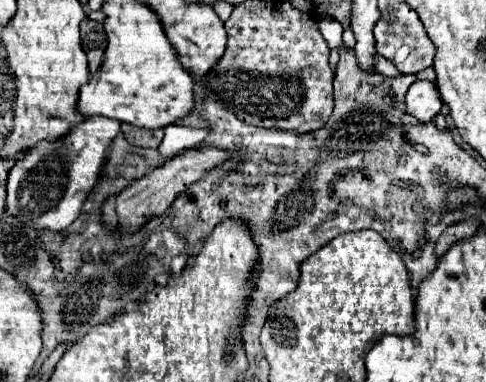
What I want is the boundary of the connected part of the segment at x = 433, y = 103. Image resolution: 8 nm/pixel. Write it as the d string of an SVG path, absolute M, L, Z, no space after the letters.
M415 81L405 95L405 113L415 117L417 123L433 121L441 107L439 91L431 81Z

